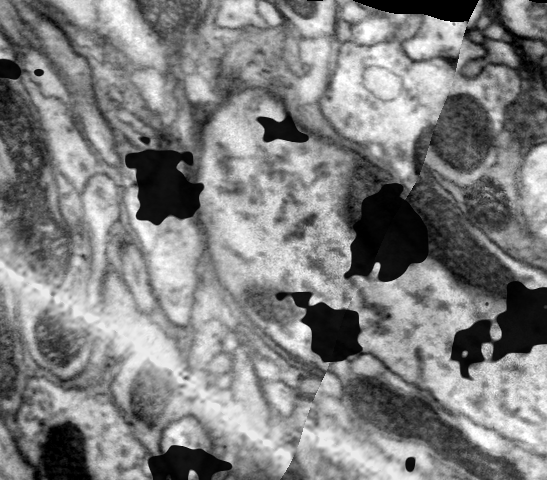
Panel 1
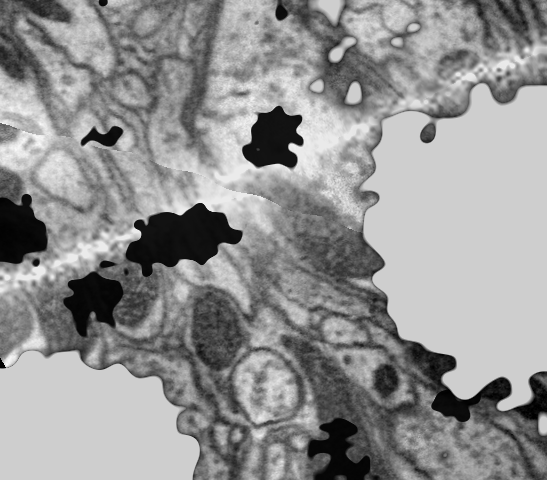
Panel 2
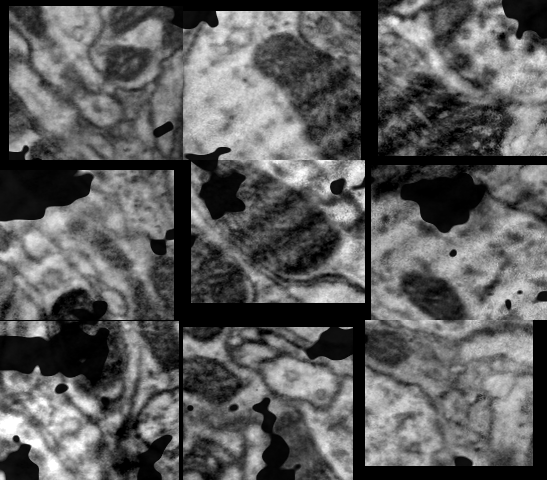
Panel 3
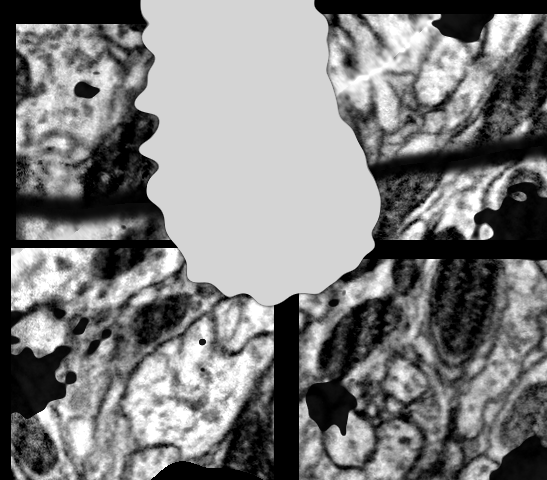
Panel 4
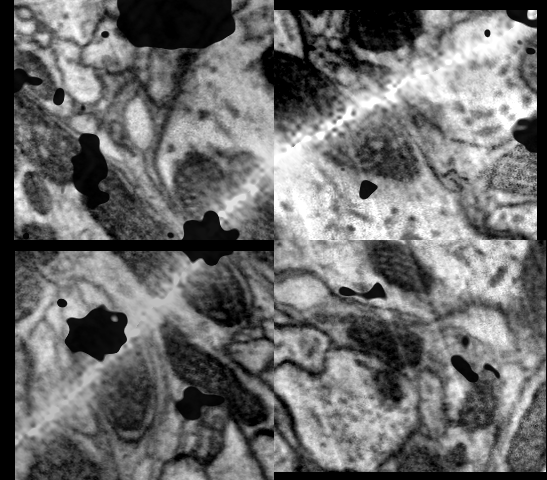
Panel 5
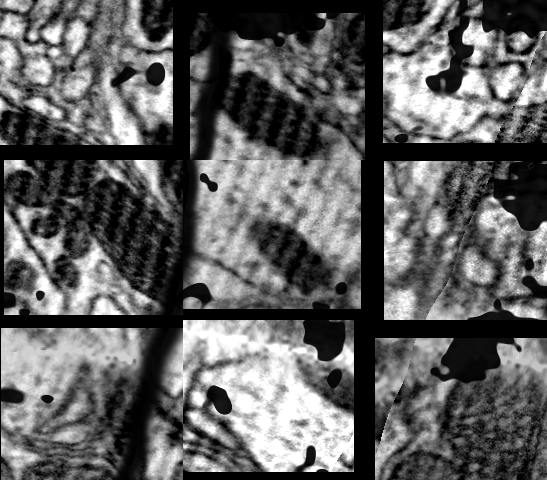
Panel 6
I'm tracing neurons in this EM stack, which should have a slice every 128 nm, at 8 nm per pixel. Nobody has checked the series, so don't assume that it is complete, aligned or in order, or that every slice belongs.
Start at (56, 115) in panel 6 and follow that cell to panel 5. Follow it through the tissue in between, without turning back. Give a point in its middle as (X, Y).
(84, 123)

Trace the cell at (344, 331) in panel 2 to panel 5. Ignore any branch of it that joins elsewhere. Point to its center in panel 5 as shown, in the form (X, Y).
(255, 357)

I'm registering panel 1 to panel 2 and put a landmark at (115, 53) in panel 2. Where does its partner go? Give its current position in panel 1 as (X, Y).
(101, 103)

